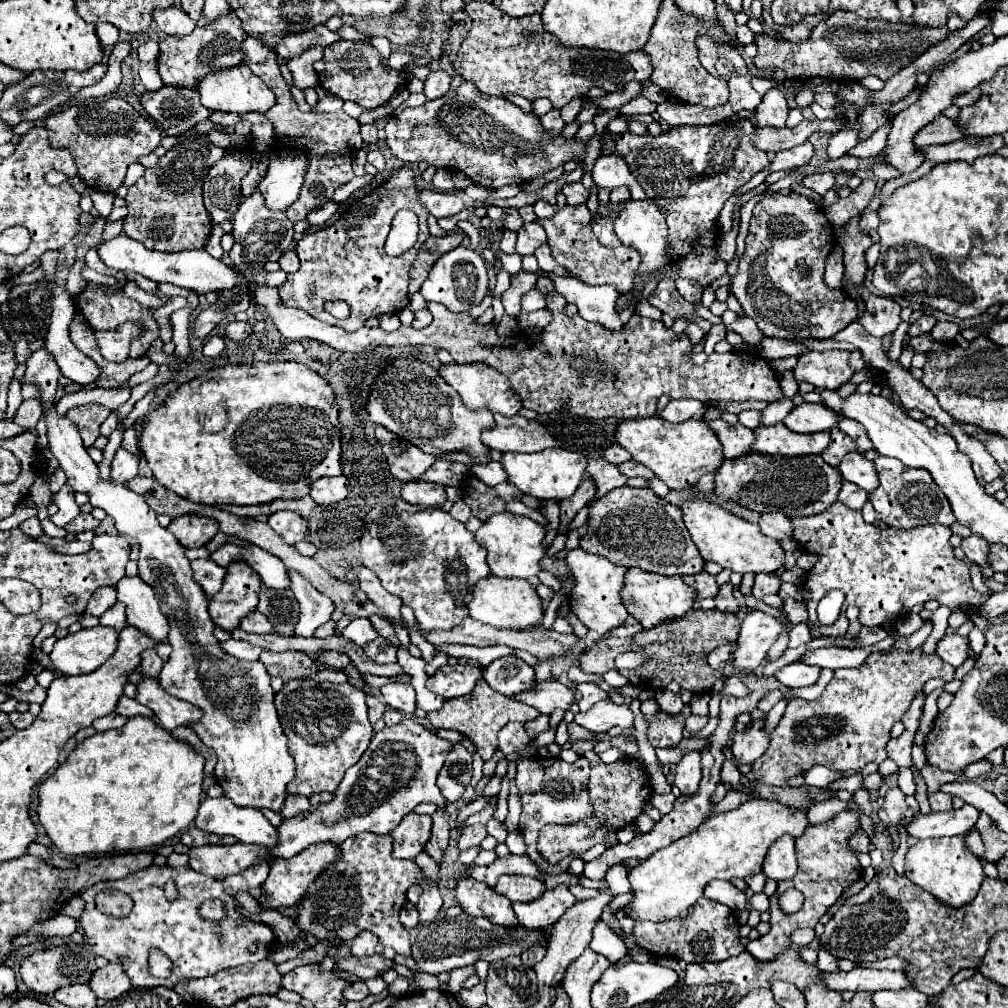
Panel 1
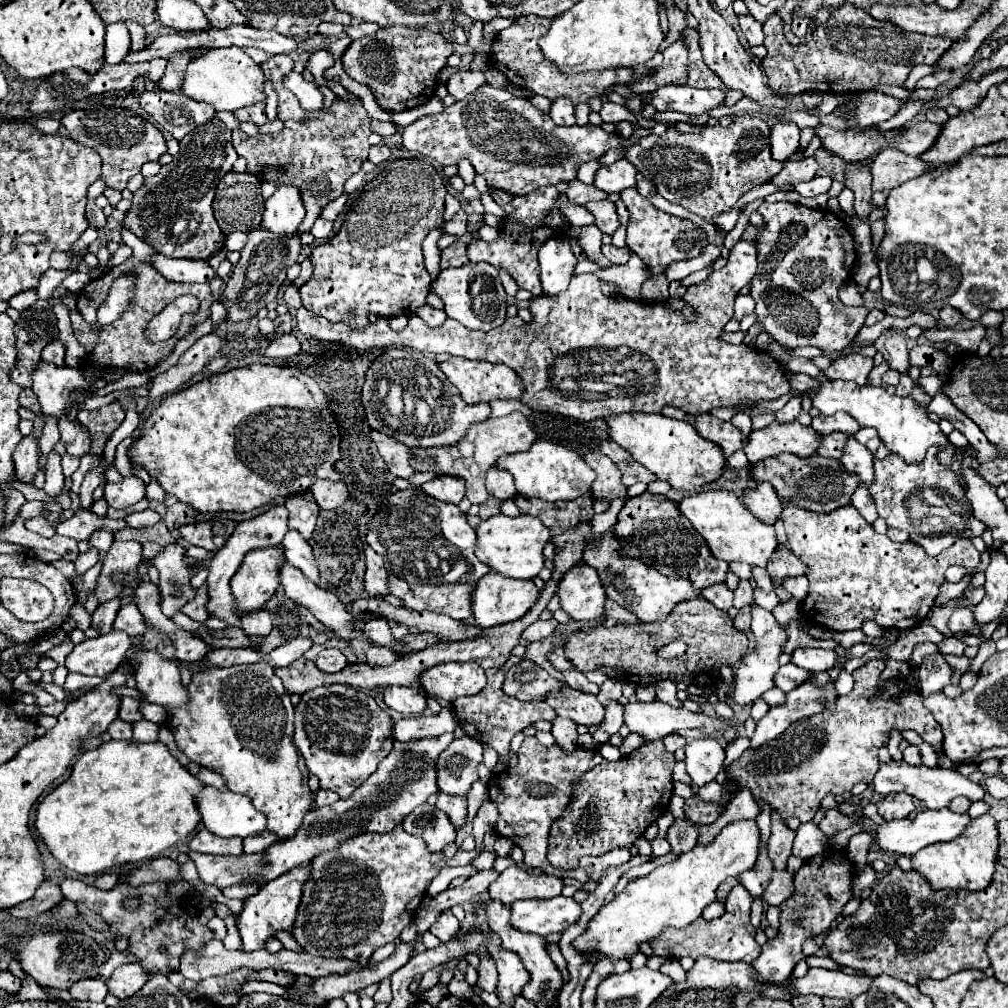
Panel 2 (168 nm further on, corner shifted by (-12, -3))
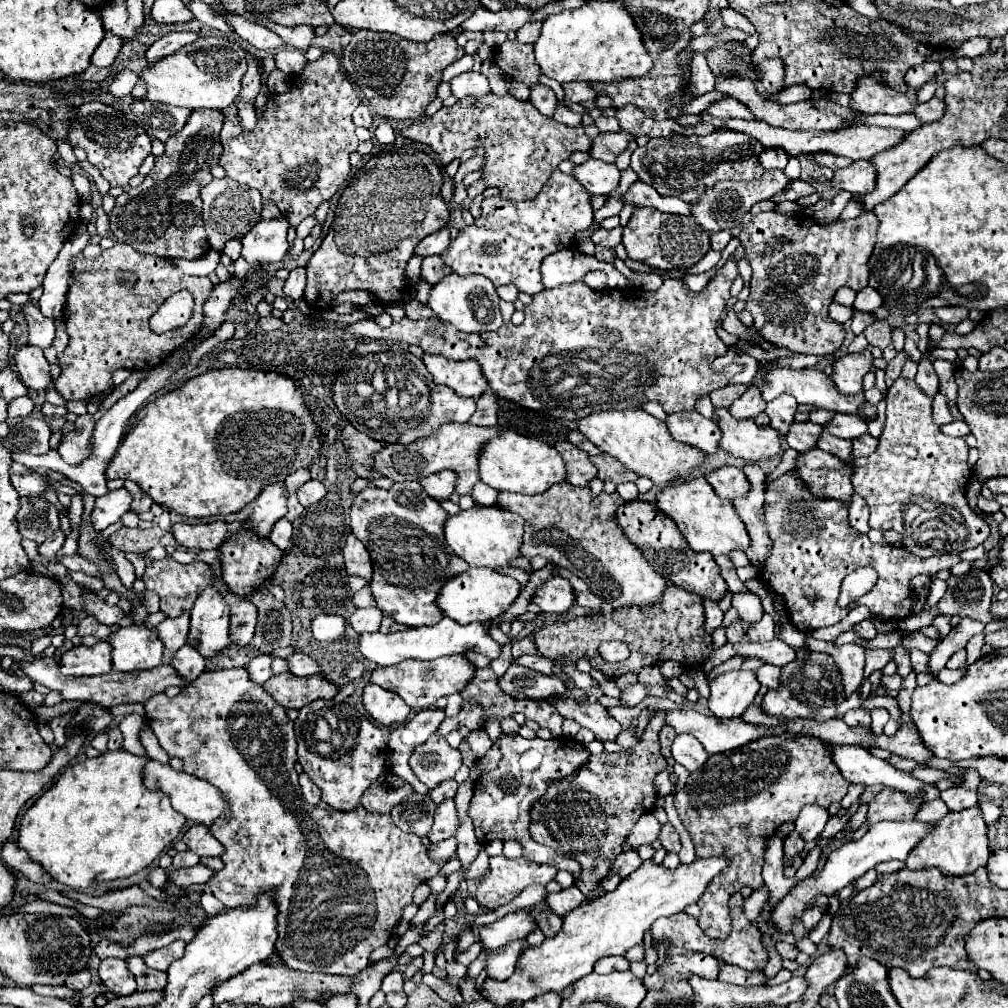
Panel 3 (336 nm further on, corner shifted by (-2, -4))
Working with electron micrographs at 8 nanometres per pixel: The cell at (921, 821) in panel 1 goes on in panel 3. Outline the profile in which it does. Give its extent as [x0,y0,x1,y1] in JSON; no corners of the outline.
[771,820,931,932]

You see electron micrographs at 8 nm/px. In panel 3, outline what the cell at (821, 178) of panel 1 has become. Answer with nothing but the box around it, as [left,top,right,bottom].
[771,180,815,204]

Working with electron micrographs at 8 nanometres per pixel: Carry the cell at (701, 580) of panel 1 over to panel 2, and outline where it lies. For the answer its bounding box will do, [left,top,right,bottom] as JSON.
[701,583,733,611]

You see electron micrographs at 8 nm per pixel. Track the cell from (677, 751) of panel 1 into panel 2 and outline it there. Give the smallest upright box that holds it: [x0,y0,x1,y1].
[547,743,675,871]

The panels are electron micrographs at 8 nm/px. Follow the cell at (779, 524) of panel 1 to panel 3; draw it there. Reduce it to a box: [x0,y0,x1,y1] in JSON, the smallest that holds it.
[705,466,749,500]

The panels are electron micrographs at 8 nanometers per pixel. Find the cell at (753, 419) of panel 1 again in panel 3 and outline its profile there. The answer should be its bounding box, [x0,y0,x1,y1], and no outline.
[765,396,797,436]

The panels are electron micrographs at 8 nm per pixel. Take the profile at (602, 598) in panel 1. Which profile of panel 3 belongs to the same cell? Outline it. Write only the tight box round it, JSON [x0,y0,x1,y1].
[531,576,575,614]

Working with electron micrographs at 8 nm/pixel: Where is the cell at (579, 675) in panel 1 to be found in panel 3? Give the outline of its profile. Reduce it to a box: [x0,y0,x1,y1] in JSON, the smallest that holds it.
[513,636,537,658]

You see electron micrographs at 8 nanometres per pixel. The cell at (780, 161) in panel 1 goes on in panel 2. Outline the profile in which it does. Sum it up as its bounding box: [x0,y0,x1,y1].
[771,157,819,185]

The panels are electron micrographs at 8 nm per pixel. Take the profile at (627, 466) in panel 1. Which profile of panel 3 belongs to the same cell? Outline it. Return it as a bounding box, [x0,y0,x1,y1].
[591,454,637,484]

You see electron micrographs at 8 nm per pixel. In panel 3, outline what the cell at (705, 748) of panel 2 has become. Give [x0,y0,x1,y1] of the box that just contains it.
[671,734,707,772]

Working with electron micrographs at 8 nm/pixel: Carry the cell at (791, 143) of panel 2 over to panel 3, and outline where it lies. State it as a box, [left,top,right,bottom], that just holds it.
[759,148,789,170]

